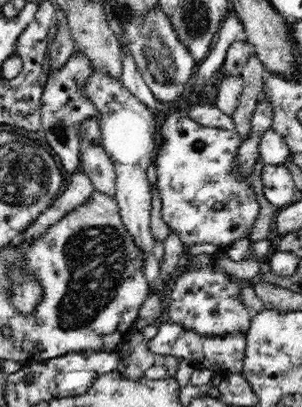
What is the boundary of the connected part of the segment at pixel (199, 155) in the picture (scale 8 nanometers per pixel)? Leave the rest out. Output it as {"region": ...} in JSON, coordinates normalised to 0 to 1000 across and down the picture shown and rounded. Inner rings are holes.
{"region":[[[599,270],[553,283],[540,297],[543,302],[526,317],[533,354],[510,386],[510,418],[520,425],[517,457],[530,491],[536,491],[540,541],[599,582],[609,607],[616,604],[623,612],[656,595],[695,595],[728,604],[728,612],[748,612],[772,600],[772,592],[821,580],[848,533],[854,533],[861,501],[848,494],[831,452],[818,450],[811,440],[798,440],[775,418],[775,410],[785,413],[785,400],[778,400],[785,366],[801,346],[788,324],[669,307]],[[656,346],[669,346],[675,359],[642,364],[642,351],[656,351]],[[715,496],[735,496],[742,509],[705,514]]]}

